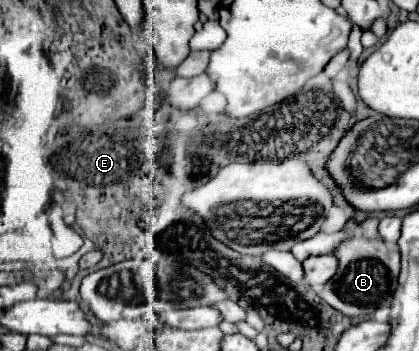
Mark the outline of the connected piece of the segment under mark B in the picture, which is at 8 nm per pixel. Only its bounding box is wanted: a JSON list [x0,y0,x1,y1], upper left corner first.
[318,239,400,317]

